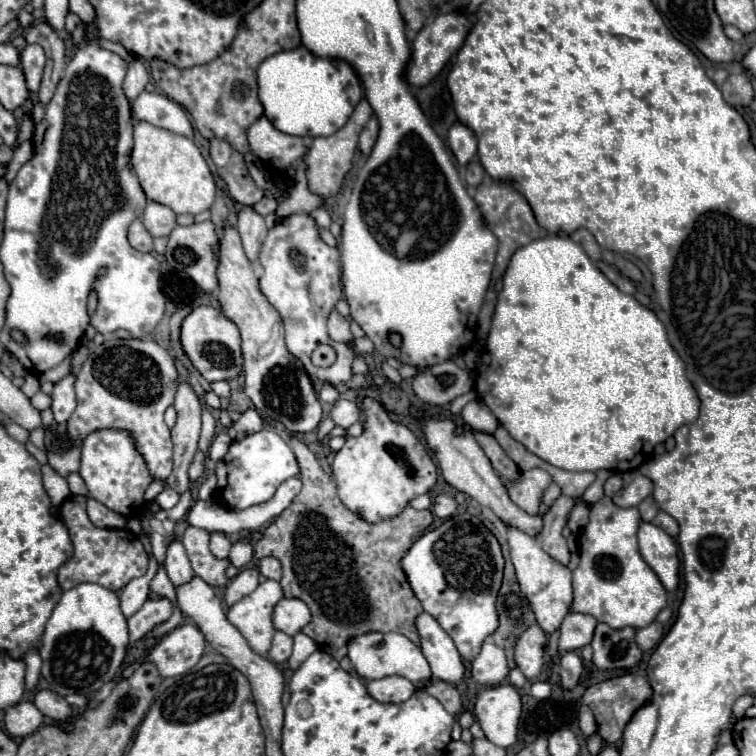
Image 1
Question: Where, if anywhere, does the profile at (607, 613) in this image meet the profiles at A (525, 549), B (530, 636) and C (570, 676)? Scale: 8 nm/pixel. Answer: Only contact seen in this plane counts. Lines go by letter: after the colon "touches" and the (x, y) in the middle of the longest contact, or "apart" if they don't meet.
A: touches (572, 592)
B: apart
C: apart

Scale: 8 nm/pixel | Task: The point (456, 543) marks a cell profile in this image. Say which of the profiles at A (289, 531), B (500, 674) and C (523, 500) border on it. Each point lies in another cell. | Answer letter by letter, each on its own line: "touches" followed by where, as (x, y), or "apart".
A: touches (405, 572)
B: touches (480, 649)
C: apart

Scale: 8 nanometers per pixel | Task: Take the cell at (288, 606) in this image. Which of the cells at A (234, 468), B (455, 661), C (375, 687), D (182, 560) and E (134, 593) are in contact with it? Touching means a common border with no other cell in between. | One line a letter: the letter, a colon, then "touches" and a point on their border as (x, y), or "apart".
A: apart
B: apart
C: apart
D: apart
E: apart

